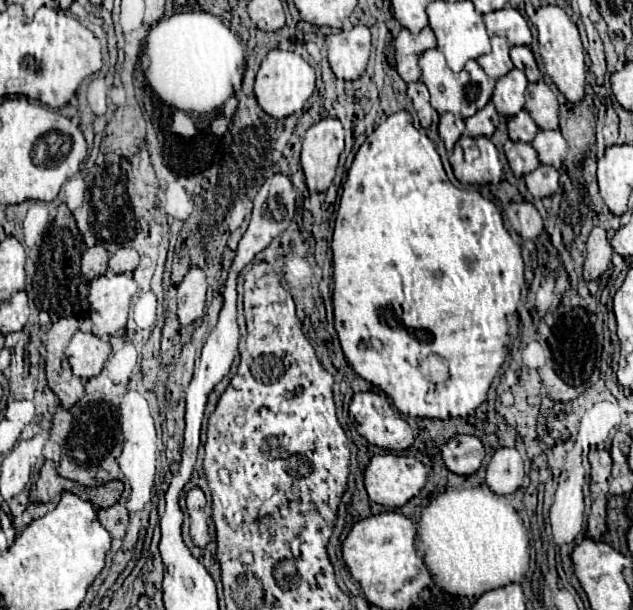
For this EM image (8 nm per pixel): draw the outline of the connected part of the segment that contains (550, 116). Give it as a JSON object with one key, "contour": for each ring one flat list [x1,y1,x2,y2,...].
{"contour":[[545,81,527,85,527,113,537,123,539,129,557,129,559,127,559,103,555,93]]}

